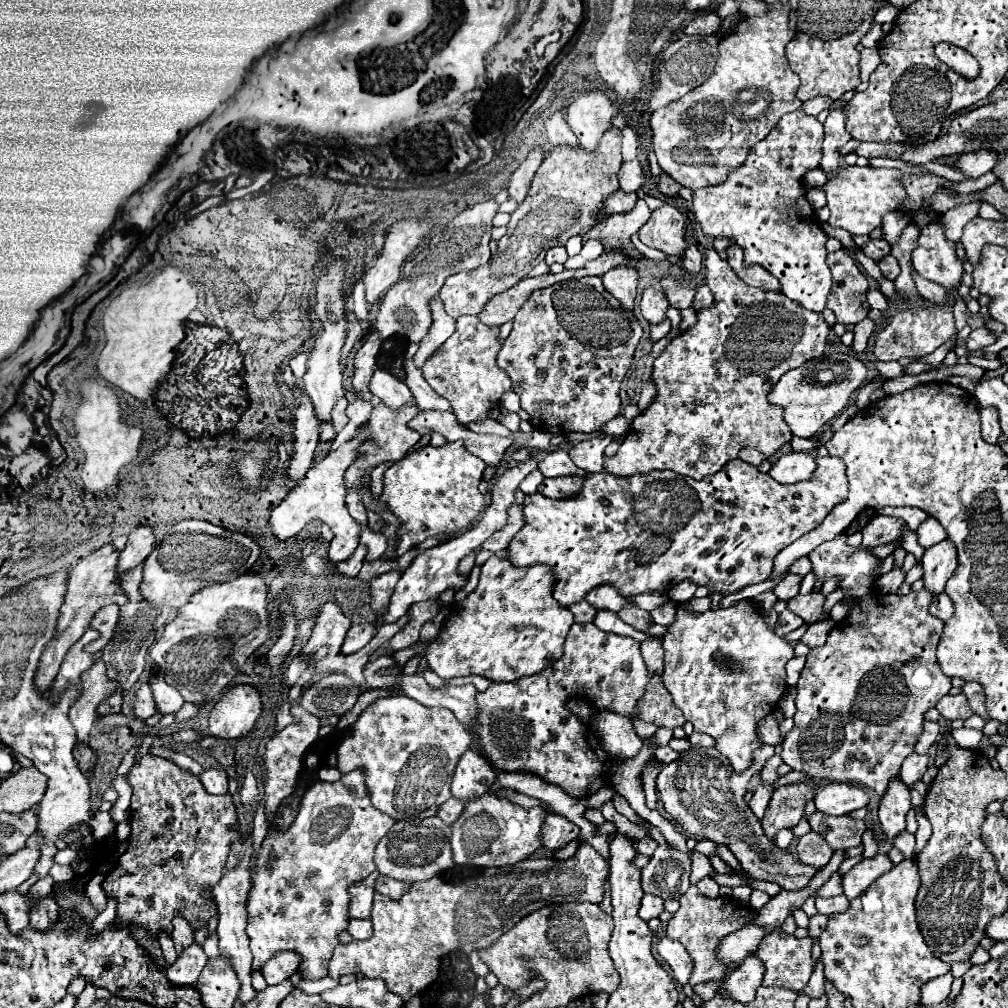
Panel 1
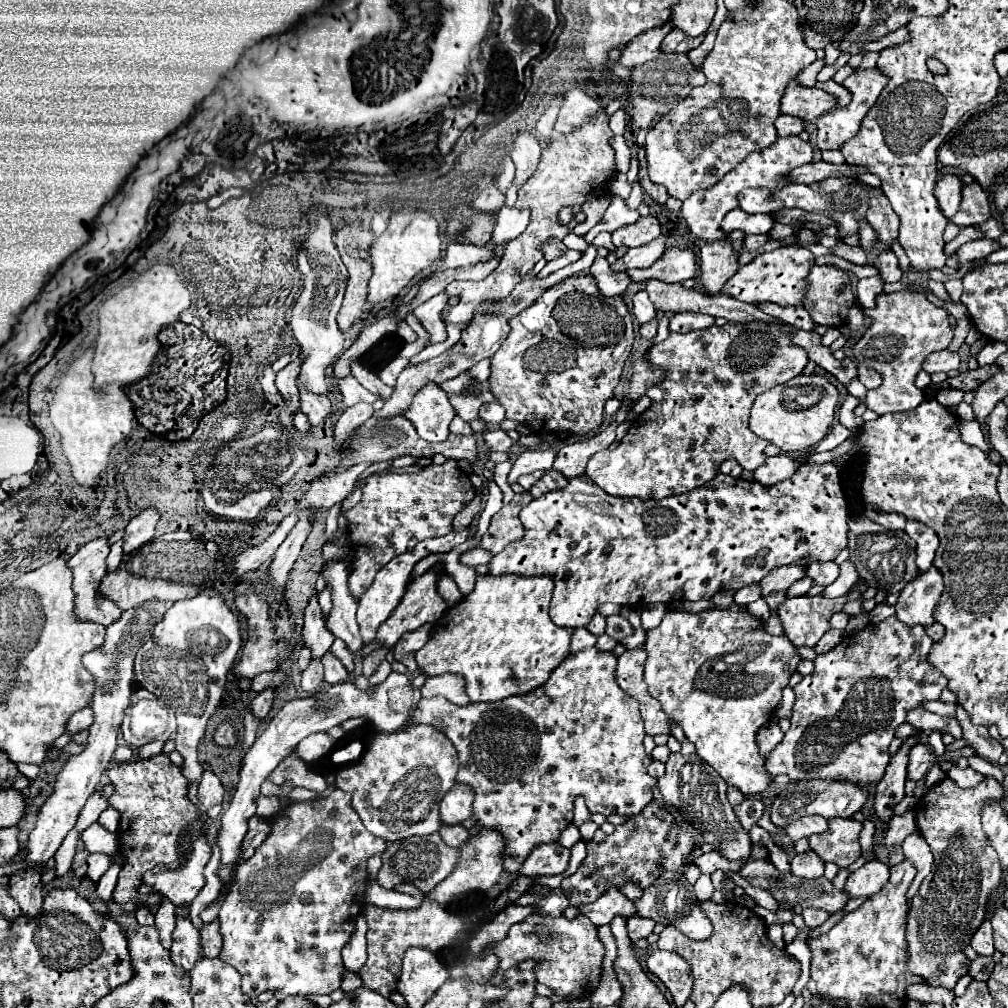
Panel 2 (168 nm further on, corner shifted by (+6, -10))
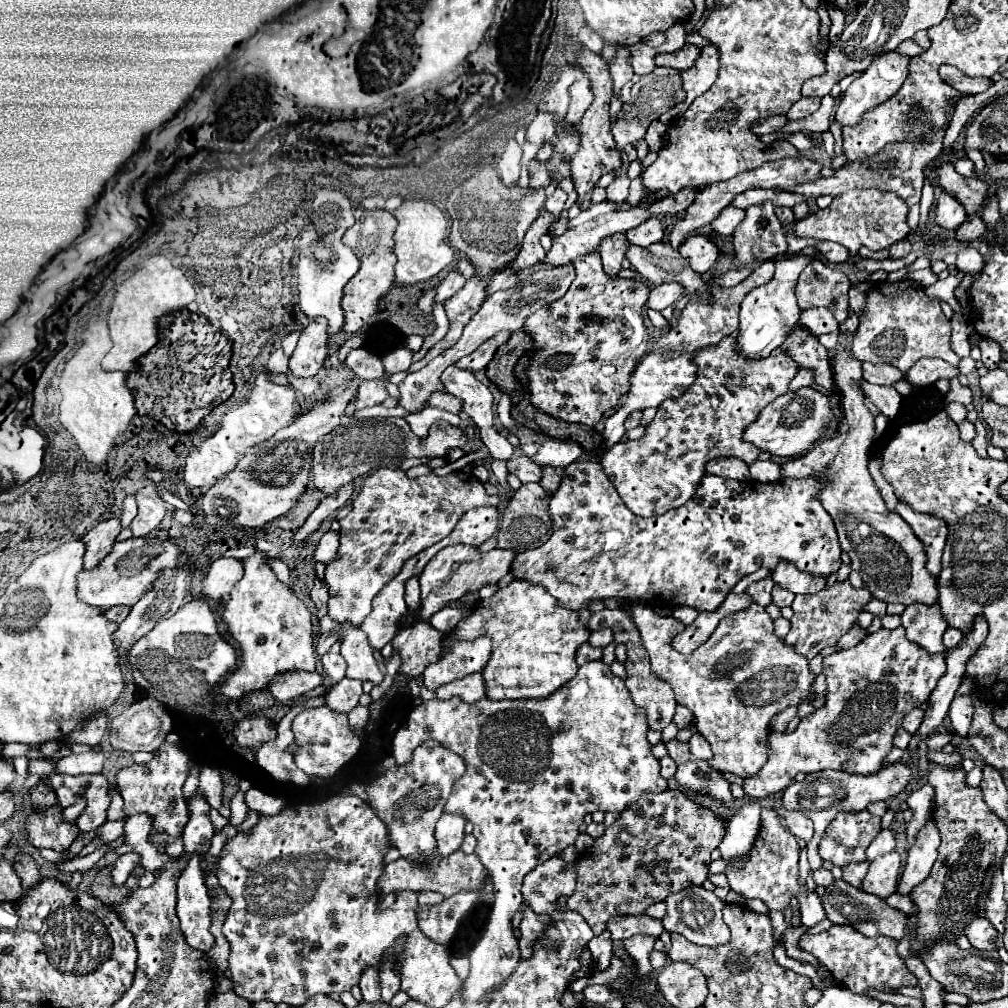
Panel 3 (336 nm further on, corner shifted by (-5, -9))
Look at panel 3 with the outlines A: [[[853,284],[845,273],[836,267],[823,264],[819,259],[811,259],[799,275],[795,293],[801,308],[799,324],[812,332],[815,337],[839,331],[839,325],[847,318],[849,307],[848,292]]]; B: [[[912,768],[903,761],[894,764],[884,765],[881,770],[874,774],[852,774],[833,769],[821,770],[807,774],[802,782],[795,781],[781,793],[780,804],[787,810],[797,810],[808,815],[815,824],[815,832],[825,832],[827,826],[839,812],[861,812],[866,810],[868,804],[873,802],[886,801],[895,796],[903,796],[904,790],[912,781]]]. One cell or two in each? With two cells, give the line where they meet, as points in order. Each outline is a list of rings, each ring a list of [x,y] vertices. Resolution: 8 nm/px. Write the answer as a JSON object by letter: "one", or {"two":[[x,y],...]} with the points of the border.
{"A":{"two":[[801,311],[814,306],[823,306],[829,310],[839,324]]},"B":"one"}

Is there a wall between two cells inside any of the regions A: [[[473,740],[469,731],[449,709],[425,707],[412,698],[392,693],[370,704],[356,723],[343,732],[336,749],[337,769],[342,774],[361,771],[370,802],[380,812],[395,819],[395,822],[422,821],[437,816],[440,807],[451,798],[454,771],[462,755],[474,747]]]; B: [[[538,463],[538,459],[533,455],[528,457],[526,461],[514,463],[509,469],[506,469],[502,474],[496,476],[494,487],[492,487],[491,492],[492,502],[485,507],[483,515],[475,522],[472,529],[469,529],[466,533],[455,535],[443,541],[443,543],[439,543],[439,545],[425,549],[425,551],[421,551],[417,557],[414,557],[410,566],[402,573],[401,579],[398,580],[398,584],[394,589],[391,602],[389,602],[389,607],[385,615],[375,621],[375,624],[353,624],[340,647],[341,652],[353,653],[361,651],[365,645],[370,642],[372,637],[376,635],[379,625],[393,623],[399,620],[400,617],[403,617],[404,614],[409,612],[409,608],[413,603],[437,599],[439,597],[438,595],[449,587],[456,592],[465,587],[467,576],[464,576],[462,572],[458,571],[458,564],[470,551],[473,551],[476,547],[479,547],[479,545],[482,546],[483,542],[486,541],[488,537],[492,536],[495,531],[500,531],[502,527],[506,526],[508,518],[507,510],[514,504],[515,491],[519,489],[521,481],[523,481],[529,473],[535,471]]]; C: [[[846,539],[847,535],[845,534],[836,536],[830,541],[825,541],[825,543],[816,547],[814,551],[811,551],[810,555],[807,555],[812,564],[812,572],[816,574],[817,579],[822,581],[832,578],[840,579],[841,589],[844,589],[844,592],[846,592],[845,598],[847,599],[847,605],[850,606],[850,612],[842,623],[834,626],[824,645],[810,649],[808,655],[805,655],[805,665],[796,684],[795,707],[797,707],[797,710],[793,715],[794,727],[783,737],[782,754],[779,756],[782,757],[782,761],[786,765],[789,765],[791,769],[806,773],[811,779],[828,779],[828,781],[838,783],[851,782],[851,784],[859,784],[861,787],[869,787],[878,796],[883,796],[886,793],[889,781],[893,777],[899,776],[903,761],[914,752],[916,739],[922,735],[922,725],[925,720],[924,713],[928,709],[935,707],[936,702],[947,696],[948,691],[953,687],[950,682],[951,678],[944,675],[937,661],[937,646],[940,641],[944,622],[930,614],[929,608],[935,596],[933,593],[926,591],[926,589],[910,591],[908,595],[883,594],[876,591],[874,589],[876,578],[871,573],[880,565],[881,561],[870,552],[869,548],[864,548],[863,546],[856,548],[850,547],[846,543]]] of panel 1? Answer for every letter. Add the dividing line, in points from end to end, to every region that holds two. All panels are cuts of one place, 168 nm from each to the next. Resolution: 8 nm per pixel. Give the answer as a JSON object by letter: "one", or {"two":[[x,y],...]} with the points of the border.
{"A":"one","B":"one","C":"one"}

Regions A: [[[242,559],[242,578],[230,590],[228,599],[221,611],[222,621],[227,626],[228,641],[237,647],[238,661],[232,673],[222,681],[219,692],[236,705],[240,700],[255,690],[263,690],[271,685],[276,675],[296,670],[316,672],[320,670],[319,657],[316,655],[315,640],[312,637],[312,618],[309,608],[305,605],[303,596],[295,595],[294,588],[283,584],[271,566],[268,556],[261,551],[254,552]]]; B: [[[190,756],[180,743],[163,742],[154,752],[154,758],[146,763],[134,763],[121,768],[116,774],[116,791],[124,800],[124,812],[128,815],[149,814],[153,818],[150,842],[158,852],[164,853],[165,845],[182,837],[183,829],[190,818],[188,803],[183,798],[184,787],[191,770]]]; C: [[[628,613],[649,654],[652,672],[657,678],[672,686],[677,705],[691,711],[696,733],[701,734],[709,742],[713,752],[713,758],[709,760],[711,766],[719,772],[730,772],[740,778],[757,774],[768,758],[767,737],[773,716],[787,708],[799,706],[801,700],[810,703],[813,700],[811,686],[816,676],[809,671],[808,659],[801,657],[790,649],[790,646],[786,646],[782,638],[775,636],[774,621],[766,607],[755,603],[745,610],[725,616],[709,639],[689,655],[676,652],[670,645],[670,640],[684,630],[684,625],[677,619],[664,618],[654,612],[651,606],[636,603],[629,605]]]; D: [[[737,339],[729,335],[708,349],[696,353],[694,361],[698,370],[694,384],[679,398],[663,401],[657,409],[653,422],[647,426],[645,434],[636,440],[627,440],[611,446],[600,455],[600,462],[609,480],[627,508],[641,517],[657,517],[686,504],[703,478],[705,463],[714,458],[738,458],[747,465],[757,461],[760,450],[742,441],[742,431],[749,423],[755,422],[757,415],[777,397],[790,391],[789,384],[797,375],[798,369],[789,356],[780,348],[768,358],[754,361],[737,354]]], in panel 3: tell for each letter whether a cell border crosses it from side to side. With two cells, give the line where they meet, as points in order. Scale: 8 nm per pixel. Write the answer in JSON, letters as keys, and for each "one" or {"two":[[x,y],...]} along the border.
{"A":"one","B":"one","C":"one","D":"one"}

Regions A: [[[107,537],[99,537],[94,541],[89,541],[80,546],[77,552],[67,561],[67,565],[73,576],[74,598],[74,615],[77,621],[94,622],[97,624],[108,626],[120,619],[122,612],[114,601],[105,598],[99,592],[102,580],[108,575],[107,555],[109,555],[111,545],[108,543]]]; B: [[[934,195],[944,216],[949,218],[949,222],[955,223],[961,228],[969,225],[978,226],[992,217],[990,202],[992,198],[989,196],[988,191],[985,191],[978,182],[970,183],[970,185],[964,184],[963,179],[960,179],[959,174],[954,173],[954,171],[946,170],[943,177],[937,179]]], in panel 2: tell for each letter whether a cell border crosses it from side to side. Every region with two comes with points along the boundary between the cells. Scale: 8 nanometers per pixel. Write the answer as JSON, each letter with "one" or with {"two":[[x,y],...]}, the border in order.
{"A":"one","B":{"two":[[964,184],[961,189],[958,210],[949,218]]}}

